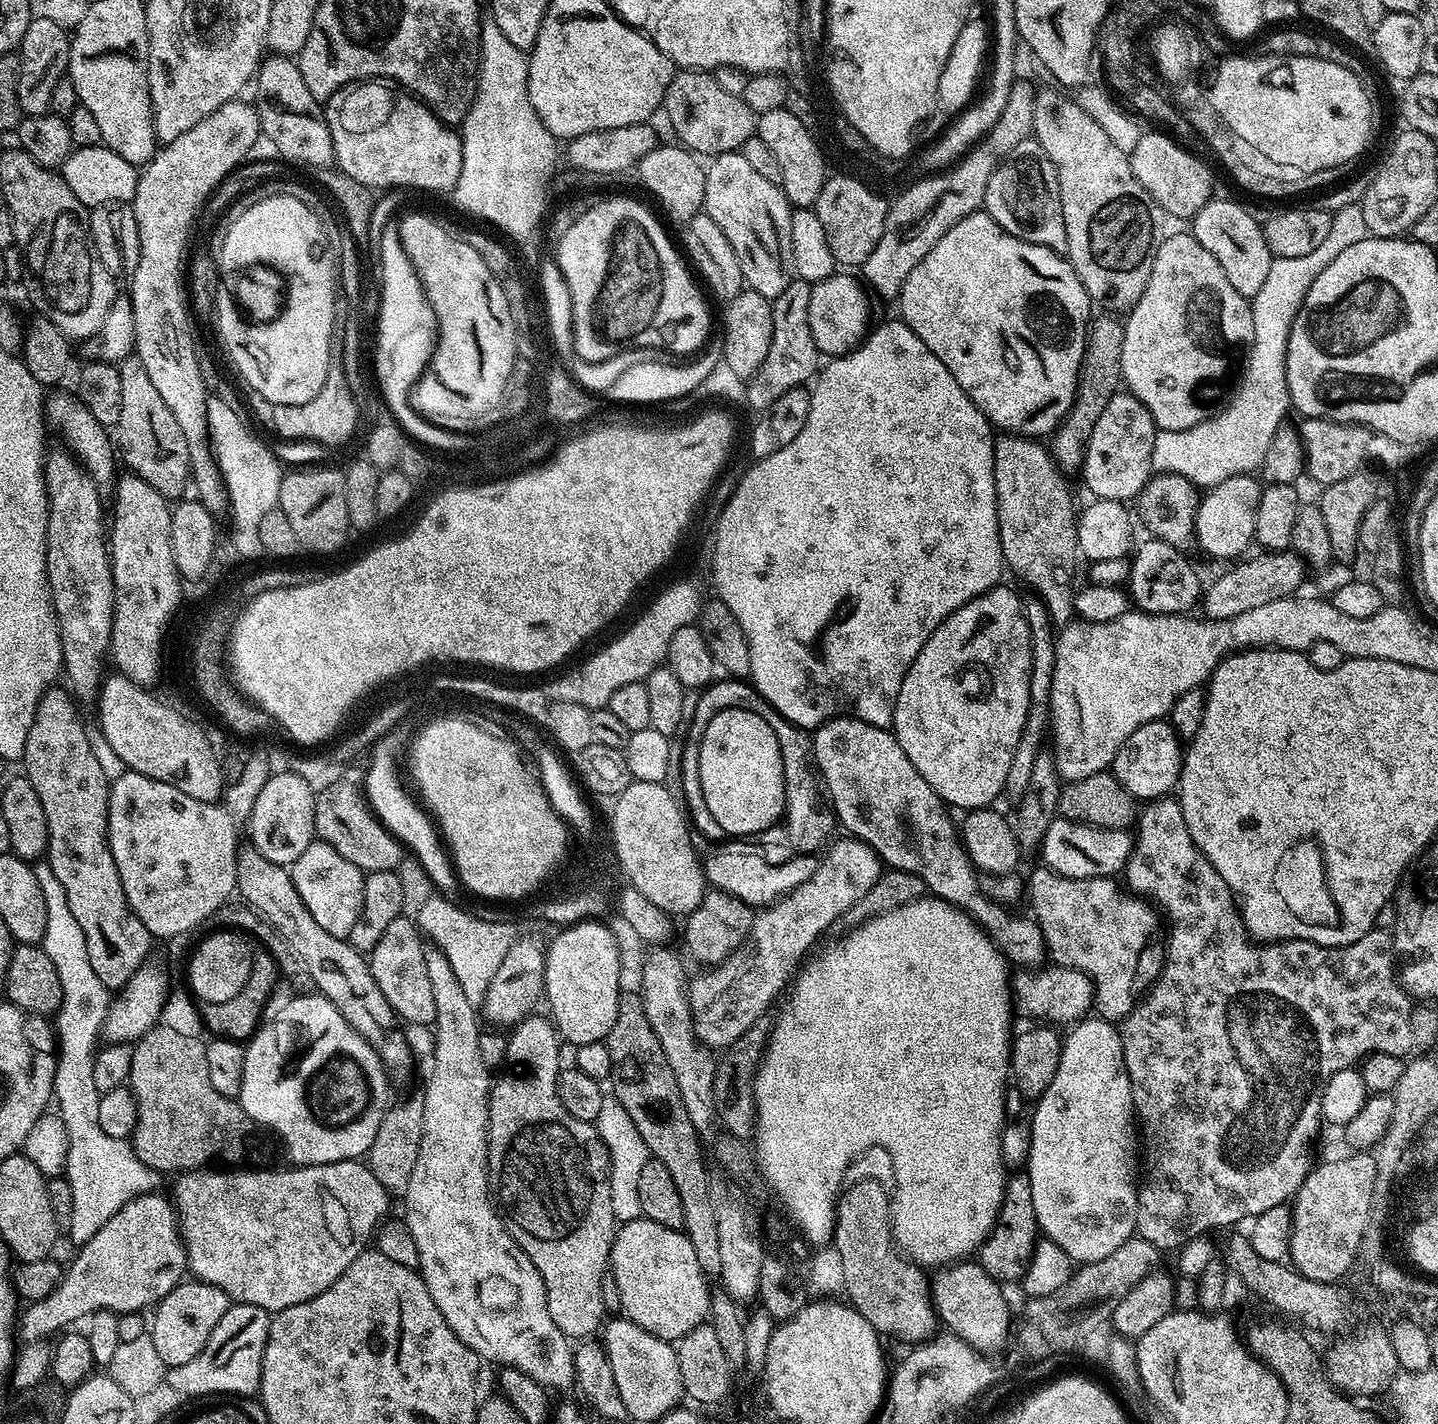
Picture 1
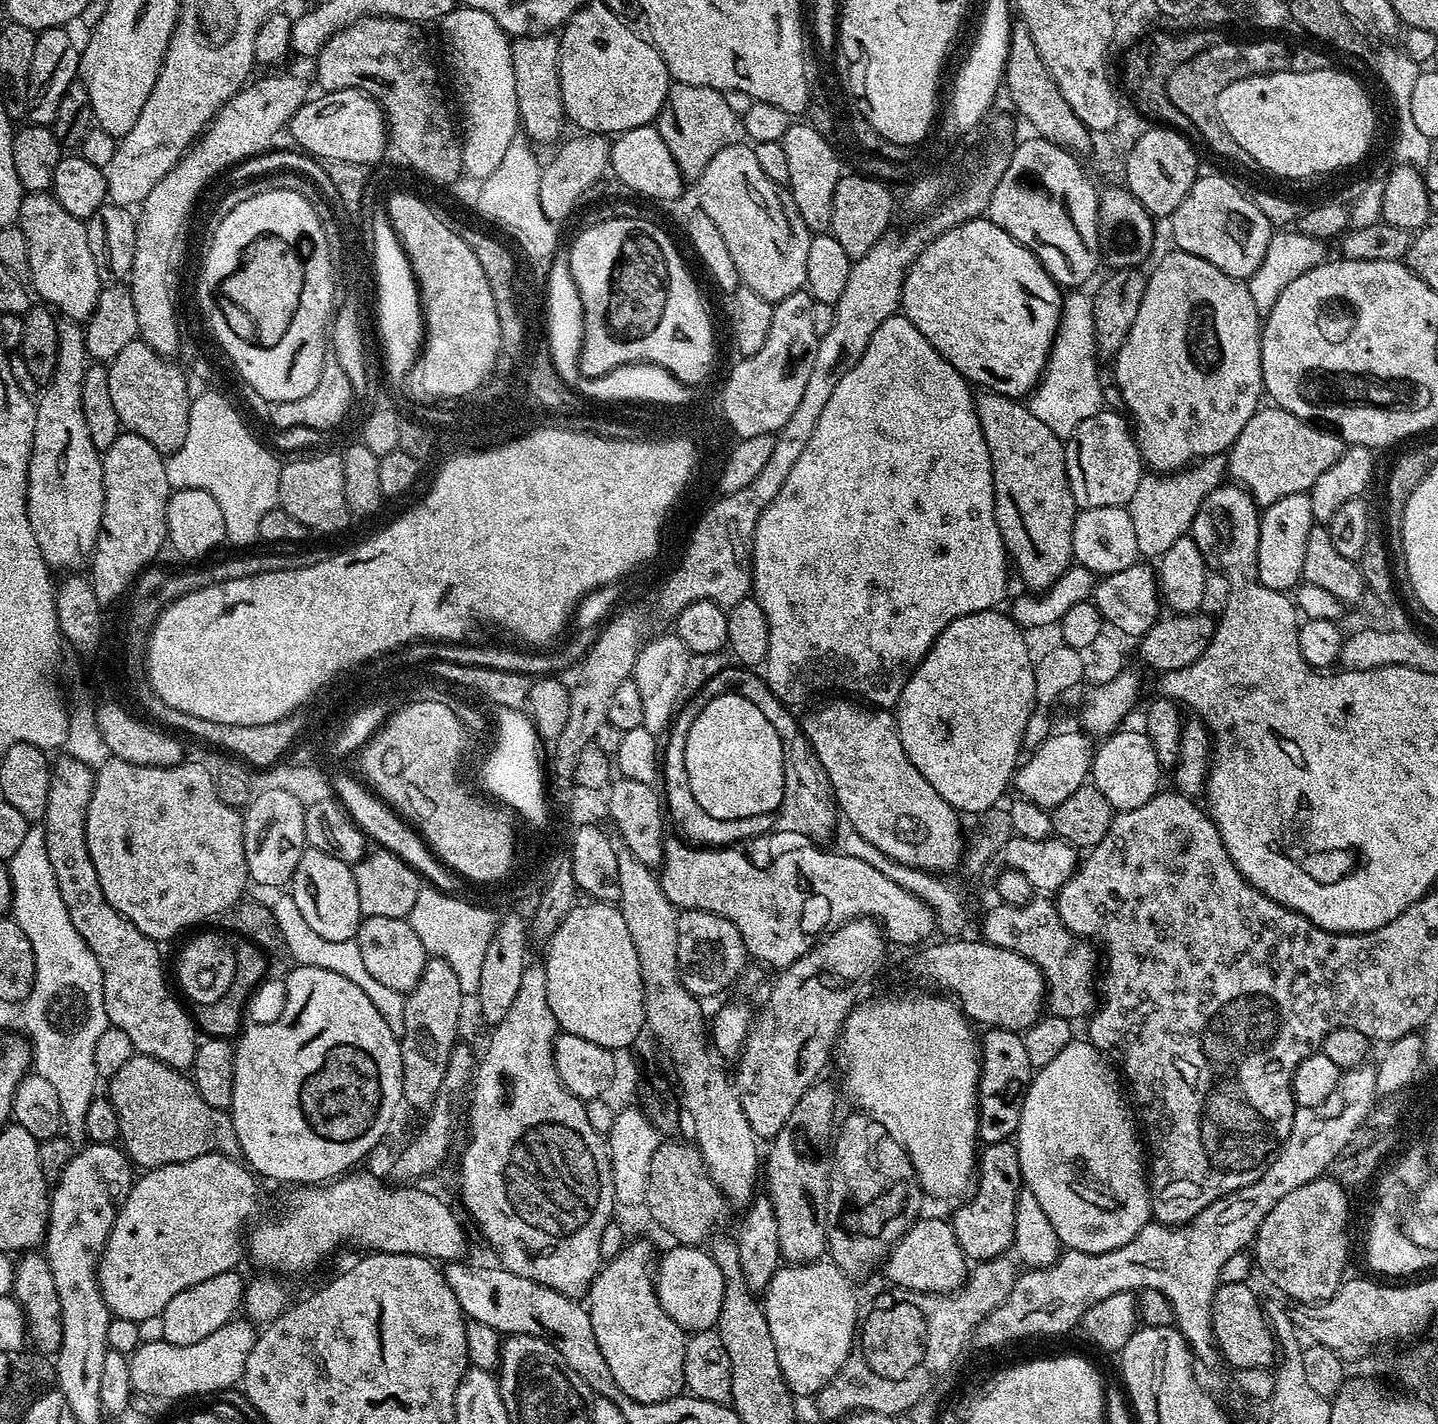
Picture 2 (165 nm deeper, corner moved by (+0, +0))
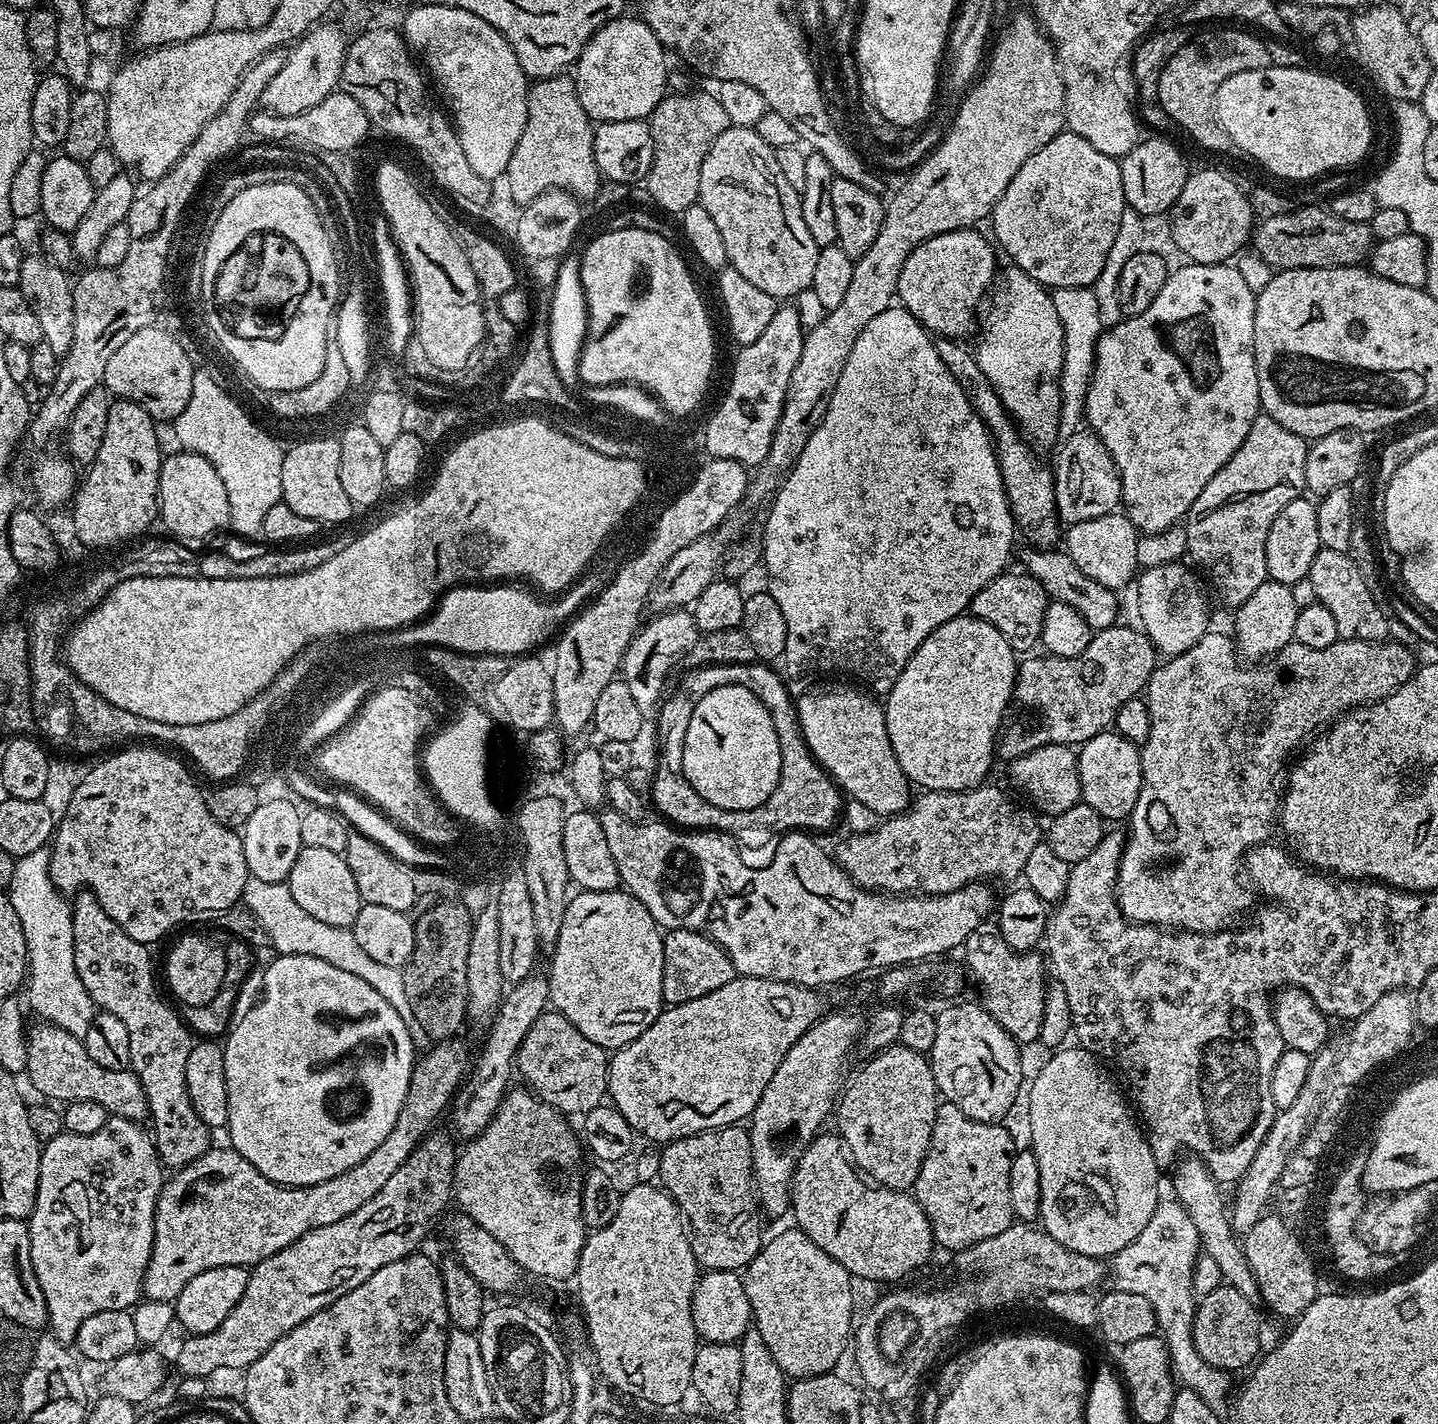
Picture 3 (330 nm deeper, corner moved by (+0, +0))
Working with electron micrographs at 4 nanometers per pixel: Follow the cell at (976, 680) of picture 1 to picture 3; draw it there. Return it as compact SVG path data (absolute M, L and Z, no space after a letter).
M971 614L956 616L950 622L938 626L938 630L934 630L930 638L926 638L926 642L918 646L918 650L914 650L910 662L906 662L902 674L898 674L898 682L894 682L894 686L887 692L886 699L883 701L886 734L890 734L890 746L894 746L894 754L898 754L898 766L902 766L902 770L913 785L921 784L921 789L930 792L960 792L977 788L989 779L987 776L992 768L992 751L996 748L996 727L1003 720L1005 723L1006 713L1012 703L1012 687L1016 685L1017 667L1018 656L1013 652L1010 642L1006 642L1006 638L1002 638L1000 631L990 626L990 622L980 620Z

